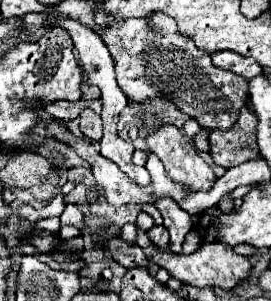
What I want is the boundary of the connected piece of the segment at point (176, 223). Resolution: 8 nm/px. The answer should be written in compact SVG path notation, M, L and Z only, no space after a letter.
M163 198L163 200L157 200L157 210L161 212L163 216L163 226L169 230L169 248L173 254L181 254L183 252L183 240L185 236L193 230L193 220L191 220L191 214L187 214L185 210L181 210L173 200L169 198Z

